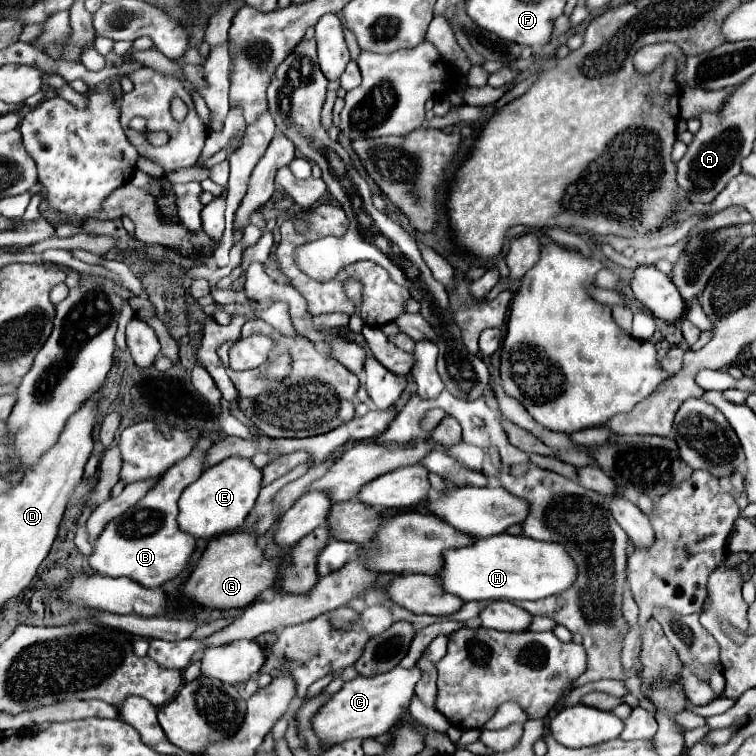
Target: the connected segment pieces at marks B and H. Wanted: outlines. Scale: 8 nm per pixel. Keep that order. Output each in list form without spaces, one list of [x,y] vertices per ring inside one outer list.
[[[203,435],[189,457],[181,463],[175,463],[163,477],[157,481],[139,503],[129,507],[121,517],[113,519],[105,531],[99,535],[95,551],[89,557],[89,565],[95,573],[107,577],[129,577],[143,587],[161,587],[163,583],[175,579],[189,563],[195,551],[195,537],[181,533],[177,527],[177,501],[183,489],[199,479],[205,471],[205,451],[209,451],[213,439]]]
[[[501,533],[477,539],[471,547],[445,551],[439,577],[445,591],[463,601],[537,601],[567,591],[577,579],[577,563],[561,543]]]

